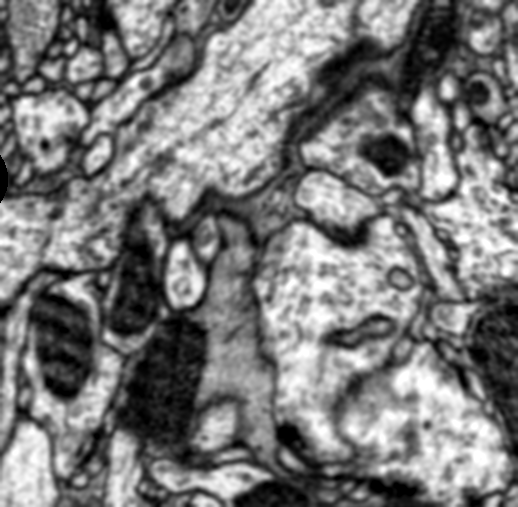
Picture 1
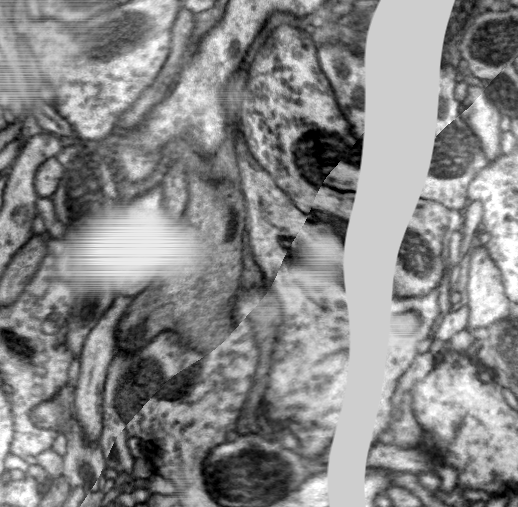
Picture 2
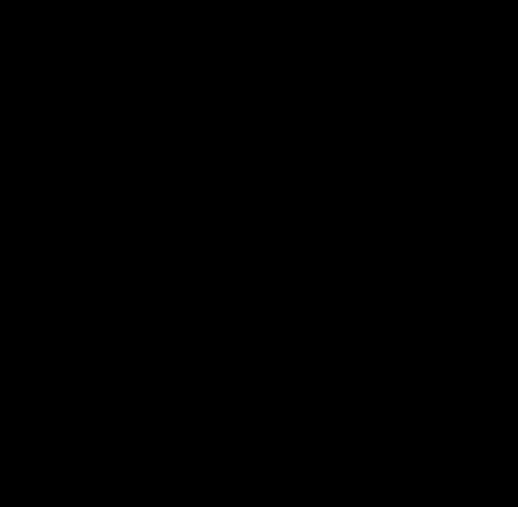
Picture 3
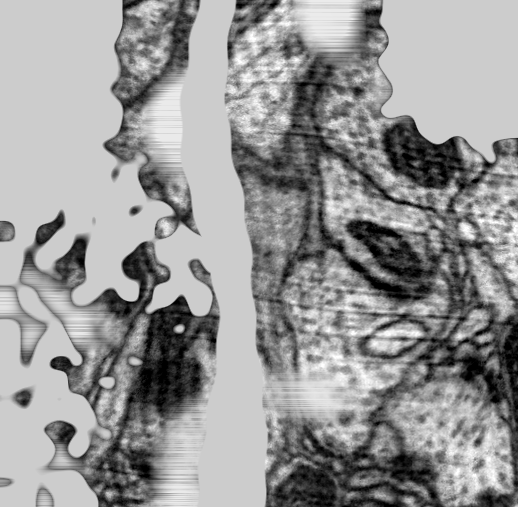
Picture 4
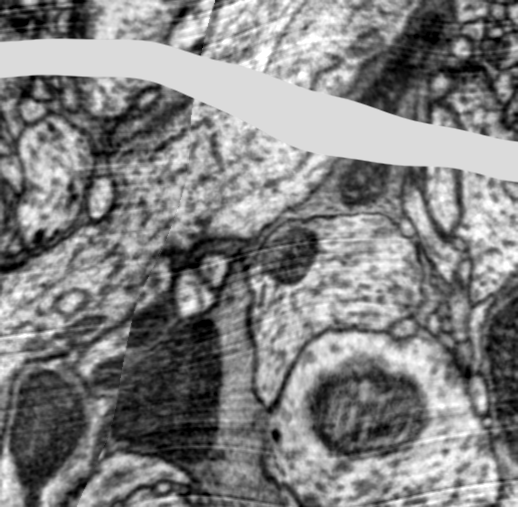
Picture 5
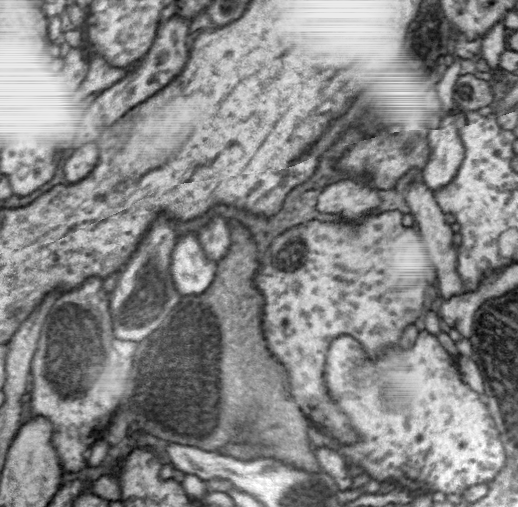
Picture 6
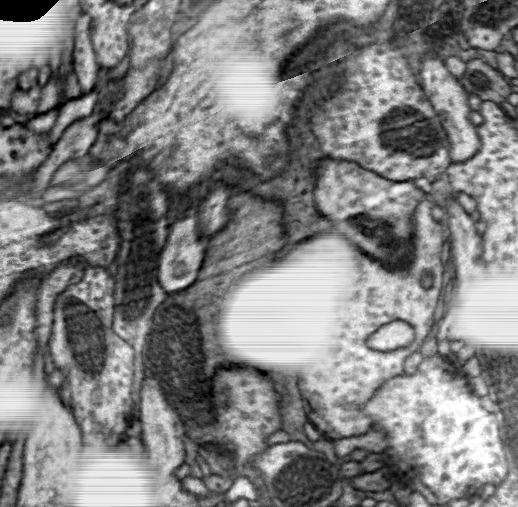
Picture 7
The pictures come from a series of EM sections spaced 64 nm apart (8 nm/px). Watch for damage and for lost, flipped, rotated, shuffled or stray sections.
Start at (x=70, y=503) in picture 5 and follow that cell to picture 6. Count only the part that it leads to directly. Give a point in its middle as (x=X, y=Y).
(x=98, y=453)

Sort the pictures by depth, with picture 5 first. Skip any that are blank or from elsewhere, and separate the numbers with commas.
5, 6, 1, 7, 4, 2

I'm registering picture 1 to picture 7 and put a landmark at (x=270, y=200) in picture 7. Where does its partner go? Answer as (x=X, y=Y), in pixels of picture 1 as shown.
(x=252, y=203)

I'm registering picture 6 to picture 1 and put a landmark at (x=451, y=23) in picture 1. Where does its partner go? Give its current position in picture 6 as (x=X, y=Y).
(x=440, y=29)

